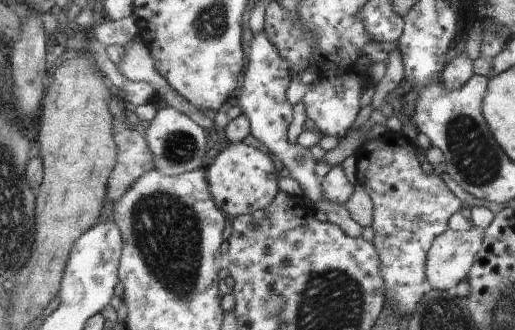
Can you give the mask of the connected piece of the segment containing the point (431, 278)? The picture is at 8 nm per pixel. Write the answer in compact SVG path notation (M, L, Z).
M450 228L434 239L426 259L426 280L432 290L451 291L467 279L481 249L480 229L453 231Z

